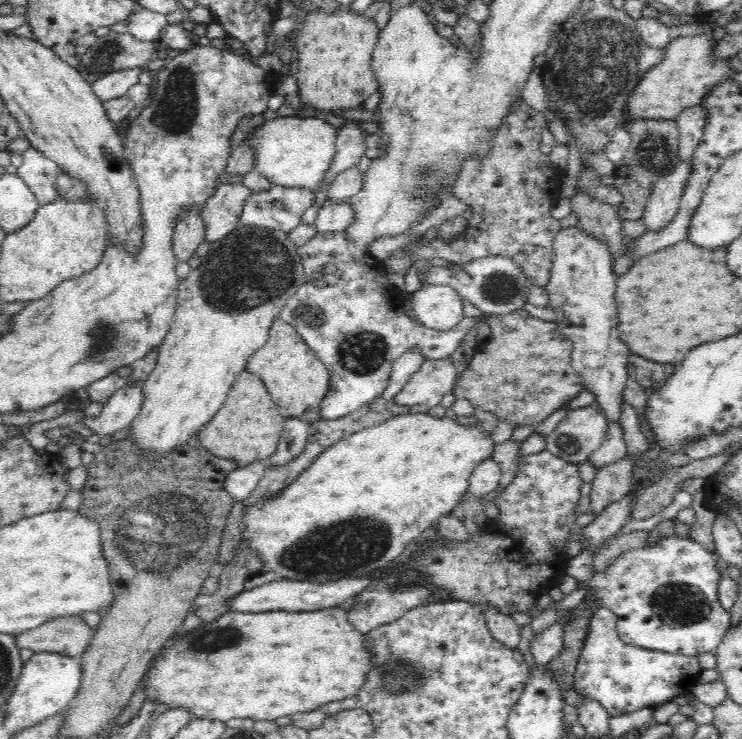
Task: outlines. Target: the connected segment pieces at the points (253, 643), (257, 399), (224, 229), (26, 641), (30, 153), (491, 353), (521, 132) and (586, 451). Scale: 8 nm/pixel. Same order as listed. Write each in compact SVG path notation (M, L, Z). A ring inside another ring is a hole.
M340 606L324 608L314 612L288 612L288 611L271 611L271 612L228 612L224 616L216 618L214 622L196 627L179 637L170 637L166 644L152 657L152 662L148 666L148 686L145 686L145 695L147 700L165 704L167 709L170 708L187 708L196 718L208 718L212 720L221 720L226 722L230 718L251 718L252 720L276 720L281 716L290 716L296 712L310 712L318 709L321 704L326 704L335 700L342 700L360 692L368 672L372 672L373 656L371 652L363 645L364 634L356 630L349 622L348 612Z
M248 370L239 372L228 396L218 410L216 416L204 424L197 435L201 445L218 458L235 460L238 467L242 468L267 459L276 452L278 440L284 430L285 418L280 414L277 404L271 399L265 382L260 375Z
M221 183L201 208L208 243L223 239L239 226L239 218L251 191L244 183Z
M60 616L14 637L20 648L58 652L79 659L90 646L95 632L79 616Z
M31 146L21 156L23 162L17 168L17 175L26 181L40 205L55 202L59 198L56 185L59 174L57 164Z
M520 308L516 312L510 314L500 314L498 316L491 315L486 319L488 326L491 328L491 333L489 337L484 342L479 342L475 348L475 353L471 362L468 364L467 368L456 377L455 383L453 384L451 392L456 399L465 398L470 401L470 404L474 408L479 408L485 410L486 412L492 412L500 422L508 421L511 422L515 427L518 426L532 426L533 424L538 424L546 420L550 414L552 414L560 406L566 406L574 397L578 395L579 392L585 390L584 383L581 382L581 376L572 368L571 365L571 354L573 345L572 342L565 339L560 332L560 327L556 324L556 321L545 321L539 318L534 318L525 308Z
M521 98L516 100L497 129L486 158L480 159L478 163L468 158L453 185L453 196L472 210L472 217L465 228L466 234L458 234L450 243L440 240L437 236L431 241L420 241L421 236L418 235L405 247L382 260L387 272L406 275L415 263L421 264L431 258L444 258L451 263L466 264L486 256L505 256L514 259L522 267L530 284L545 288L554 256L553 242L556 234L563 228L560 220L554 219L551 215L553 205L560 194L563 172L552 165L550 155L540 151L542 133L546 128L548 125L542 111L531 108Z
M593 407L570 409L546 438L546 446L558 459L572 464L584 463L601 446L609 422Z

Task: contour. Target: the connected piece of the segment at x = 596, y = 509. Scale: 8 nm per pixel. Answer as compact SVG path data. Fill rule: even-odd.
M626 456L614 464L596 470L589 494L590 513L597 517L606 506L628 495L633 484L631 479L633 465L633 459Z

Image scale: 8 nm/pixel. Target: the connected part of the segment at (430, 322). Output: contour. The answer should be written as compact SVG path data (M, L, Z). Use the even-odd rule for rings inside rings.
M424 284L413 292L414 317L425 327L437 331L452 330L463 318L462 297L448 285Z

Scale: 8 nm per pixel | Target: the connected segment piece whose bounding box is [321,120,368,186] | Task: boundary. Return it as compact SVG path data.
M353 120L338 130L335 157L322 177L321 186L329 186L338 174L358 165L360 158L365 155L365 139L368 133L360 130L359 123L362 122Z

